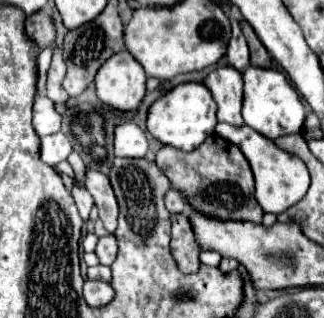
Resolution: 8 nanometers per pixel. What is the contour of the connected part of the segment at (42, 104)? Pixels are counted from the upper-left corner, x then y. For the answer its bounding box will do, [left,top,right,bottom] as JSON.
[32,96,62,136]

